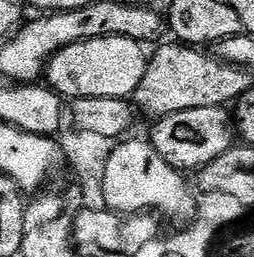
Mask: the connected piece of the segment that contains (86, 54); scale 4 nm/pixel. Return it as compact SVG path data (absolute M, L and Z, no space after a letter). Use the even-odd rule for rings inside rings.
M96 38L60 50L50 59L44 80L63 98L130 98L144 78L148 52L132 38Z

